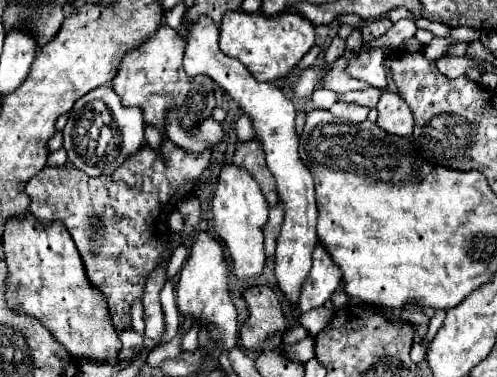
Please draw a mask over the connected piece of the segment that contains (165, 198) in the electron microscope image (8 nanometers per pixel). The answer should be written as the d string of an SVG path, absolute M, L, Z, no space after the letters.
M164 138L160 150L144 144L144 150L128 158L114 174L92 178L70 164L44 166L26 184L32 198L30 214L44 224L60 220L68 228L84 260L88 282L106 298L118 332L130 328L130 306L142 300L148 274L172 256L166 216L198 188L210 156L212 150L188 152L180 146L170 146L170 140Z

